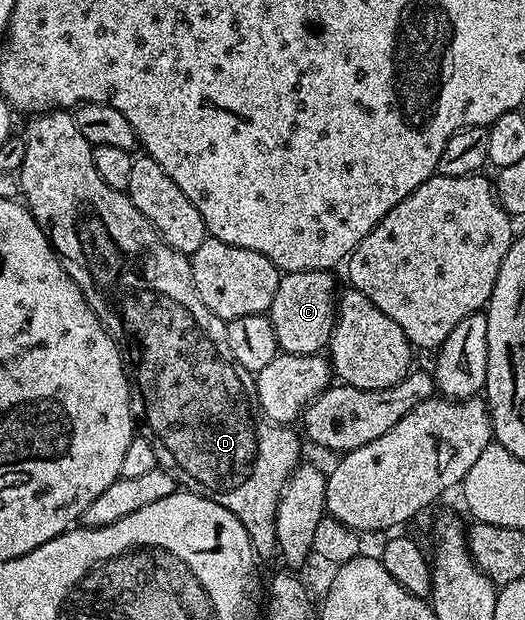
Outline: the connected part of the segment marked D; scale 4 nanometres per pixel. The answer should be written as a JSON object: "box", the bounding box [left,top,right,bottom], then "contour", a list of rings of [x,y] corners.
{"box":[17,109,302,557],"contour":[[[50,109],[45,113],[38,113],[33,116],[34,119],[30,124],[27,125],[26,131],[24,131],[24,138],[26,141],[26,152],[24,153],[24,161],[21,167],[21,170],[17,172],[18,182],[20,184],[20,195],[26,204],[26,208],[32,213],[32,217],[40,225],[40,229],[44,234],[50,239],[50,244],[54,247],[54,251],[58,254],[58,258],[62,260],[64,269],[72,277],[72,281],[76,281],[76,285],[84,293],[84,297],[88,301],[88,305],[96,313],[96,317],[100,322],[102,322],[103,327],[105,327],[106,332],[113,337],[114,342],[118,344],[119,348],[124,349],[124,362],[128,372],[128,378],[130,381],[130,411],[134,414],[135,420],[140,421],[140,431],[145,438],[150,440],[152,449],[156,453],[158,458],[158,466],[162,470],[167,471],[173,479],[177,479],[179,484],[185,490],[193,491],[195,495],[204,497],[208,501],[216,501],[216,505],[224,505],[224,509],[231,511],[235,517],[240,521],[240,525],[244,525],[244,529],[248,533],[248,537],[252,541],[254,546],[255,556],[262,557],[262,555],[274,555],[278,542],[276,541],[276,511],[278,509],[278,502],[280,501],[280,493],[284,489],[284,485],[288,481],[288,477],[293,473],[295,467],[299,466],[300,458],[298,459],[298,454],[301,453],[302,447],[298,444],[298,435],[286,425],[279,425],[277,423],[271,423],[269,419],[263,417],[258,410],[258,400],[254,393],[254,380],[255,376],[248,369],[244,369],[244,365],[240,365],[236,361],[236,357],[232,357],[232,349],[228,349],[228,333],[226,332],[227,320],[216,317],[216,313],[212,313],[212,309],[208,309],[208,305],[204,305],[204,301],[200,301],[200,297],[196,293],[196,285],[194,284],[194,278],[192,277],[192,269],[190,268],[190,260],[187,256],[182,255],[179,251],[174,251],[170,246],[166,244],[165,241],[158,235],[158,230],[153,227],[148,220],[140,213],[140,209],[136,209],[136,205],[132,205],[130,196],[124,191],[117,191],[112,189],[112,185],[104,185],[104,181],[100,177],[100,173],[96,173],[96,161],[94,160],[94,148],[91,147],[90,142],[85,139],[80,133],[80,129],[76,129],[76,121],[74,120],[73,114],[66,109]]]}

